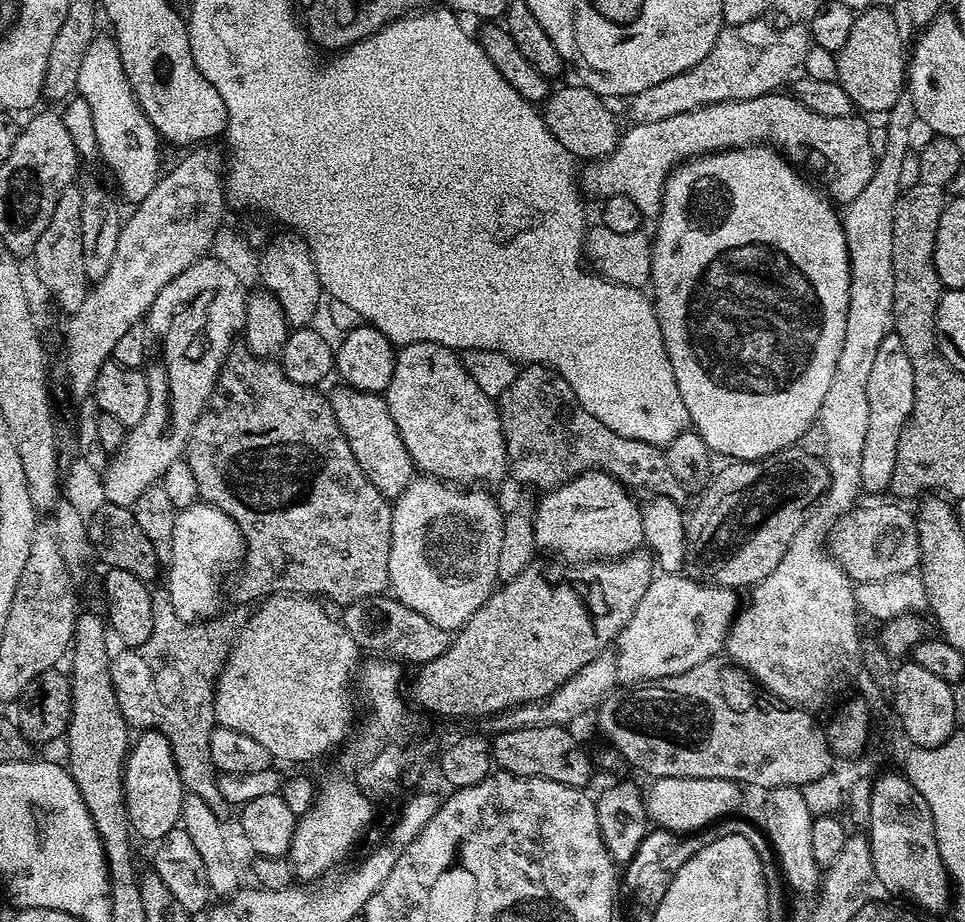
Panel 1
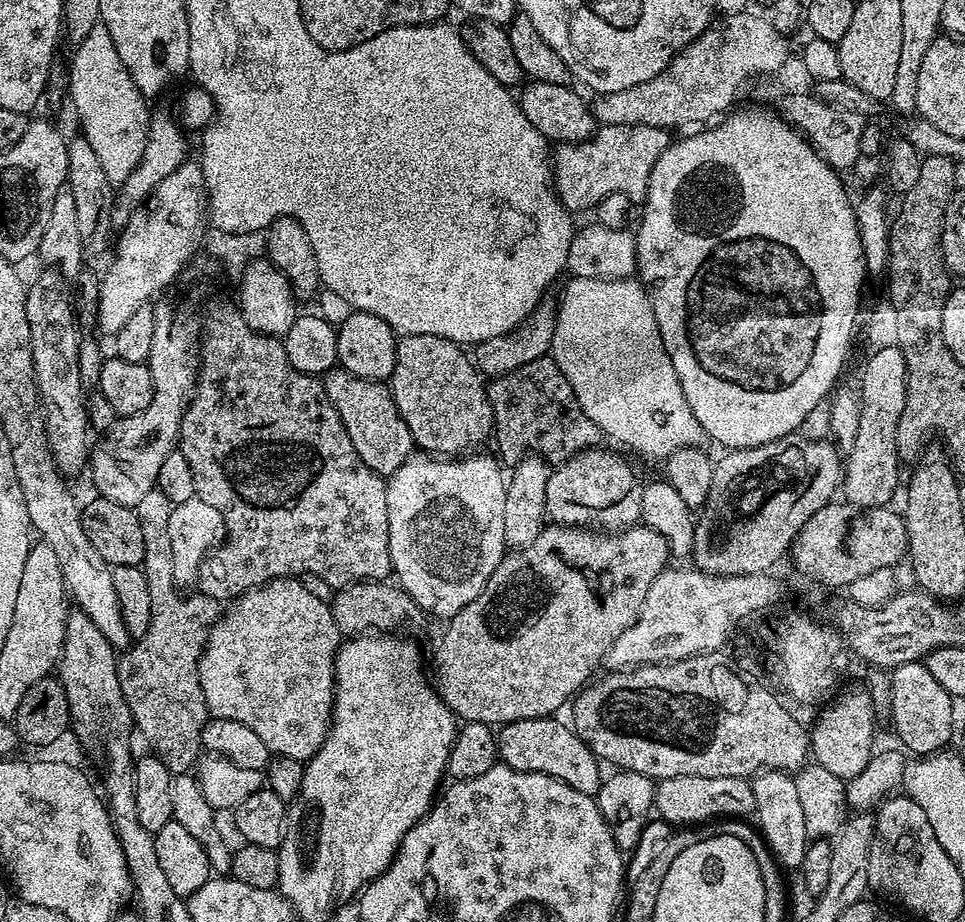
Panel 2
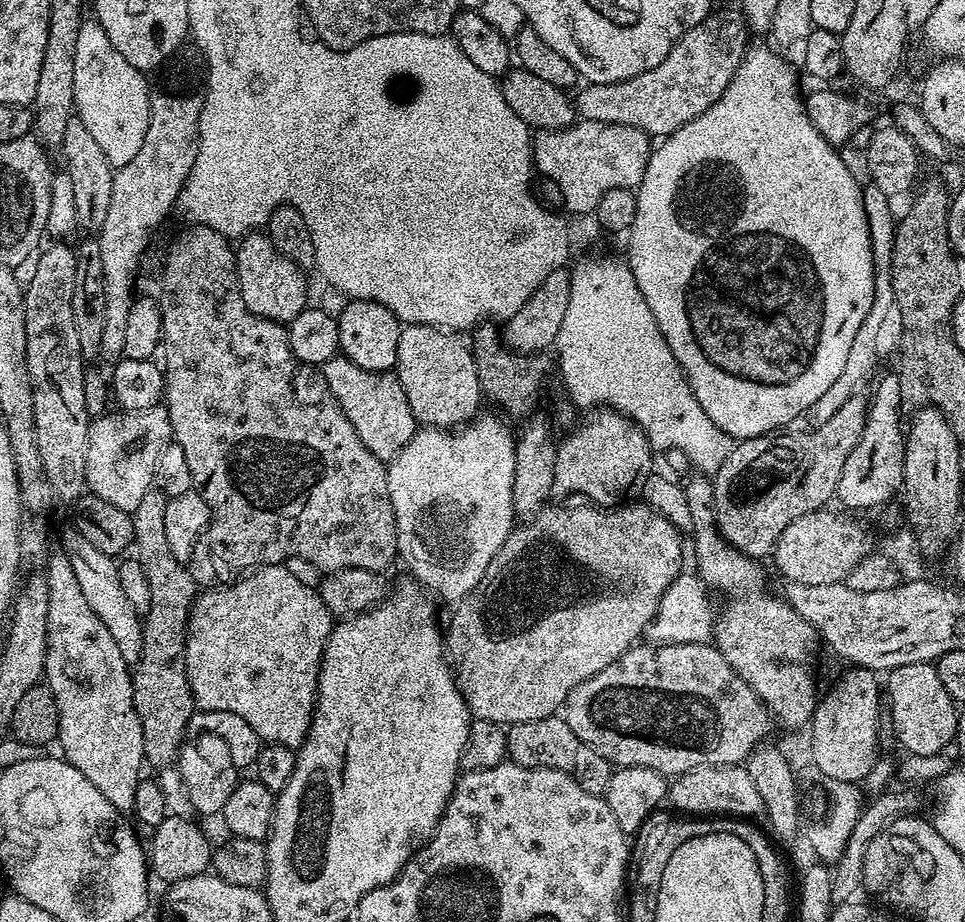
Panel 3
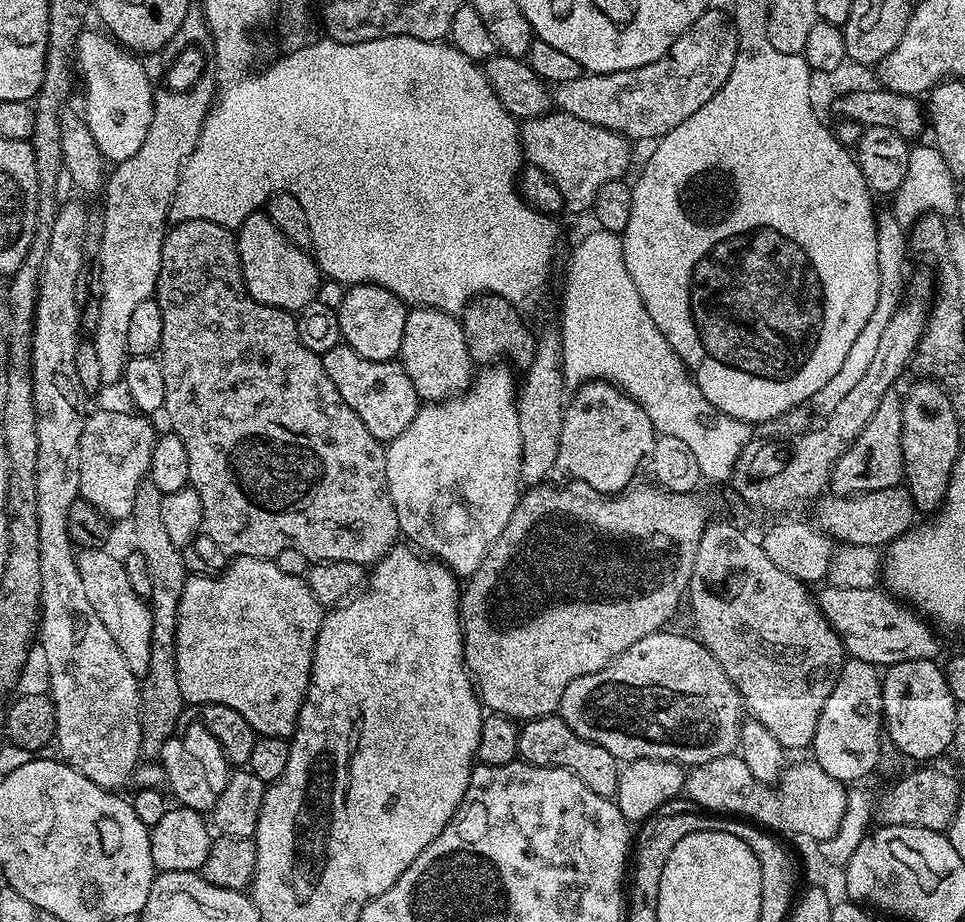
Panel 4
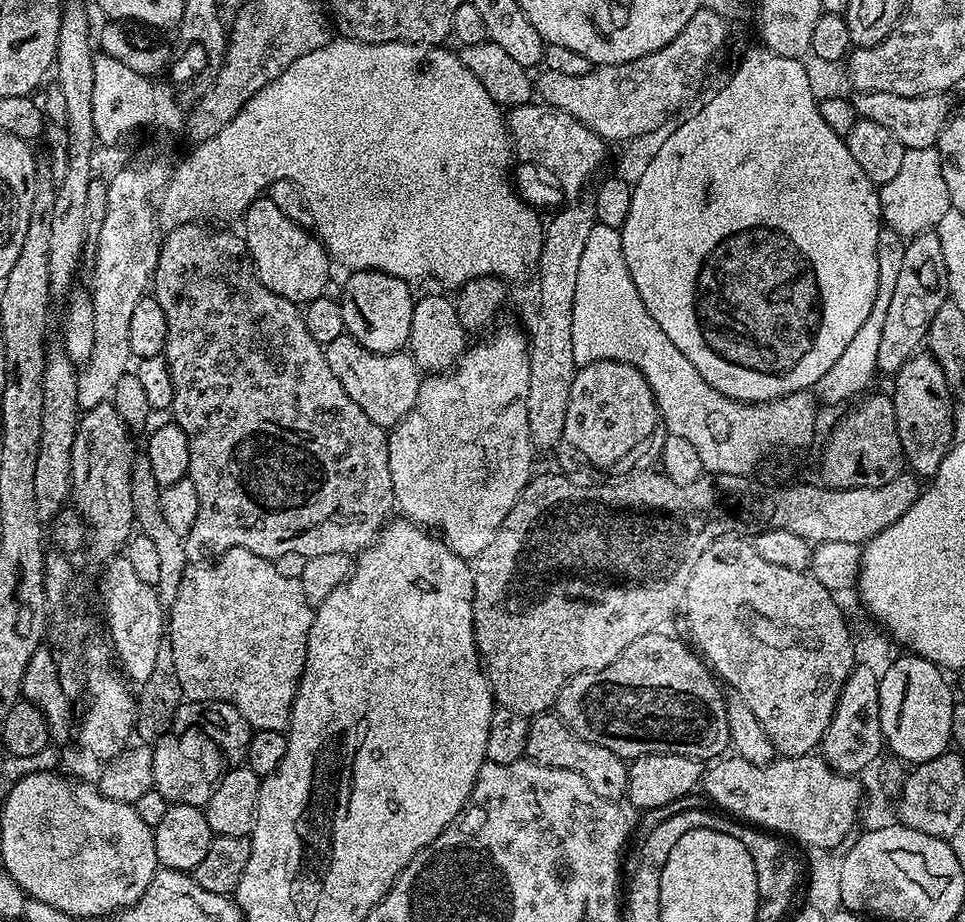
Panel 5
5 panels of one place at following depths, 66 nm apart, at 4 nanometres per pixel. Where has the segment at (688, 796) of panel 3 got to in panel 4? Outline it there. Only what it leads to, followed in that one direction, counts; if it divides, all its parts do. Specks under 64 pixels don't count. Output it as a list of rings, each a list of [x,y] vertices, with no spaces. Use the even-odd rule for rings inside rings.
[[[739,754],[714,758],[714,762],[693,767],[684,778],[686,796],[689,796],[694,803],[701,804],[704,807],[701,809],[709,813],[735,814],[740,818],[751,818],[757,825],[768,830],[775,830],[777,833],[788,832],[792,836],[807,834],[808,837],[822,841],[830,839],[839,831],[839,824],[846,813],[848,791],[849,789],[843,783],[830,777],[815,762],[796,764],[793,768],[792,765],[785,767],[783,776],[775,786],[760,784],[754,778],[754,774],[750,774],[750,769],[746,766],[746,762],[742,762]]]

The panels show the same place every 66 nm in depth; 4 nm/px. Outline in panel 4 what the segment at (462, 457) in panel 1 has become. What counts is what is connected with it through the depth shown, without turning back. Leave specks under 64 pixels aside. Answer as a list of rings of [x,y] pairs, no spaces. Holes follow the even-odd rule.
[[[416,306],[409,311],[398,360],[406,374],[410,374],[410,382],[414,382],[414,390],[424,402],[459,396],[474,379],[474,365],[466,346],[463,323],[453,313],[439,312],[437,308]]]

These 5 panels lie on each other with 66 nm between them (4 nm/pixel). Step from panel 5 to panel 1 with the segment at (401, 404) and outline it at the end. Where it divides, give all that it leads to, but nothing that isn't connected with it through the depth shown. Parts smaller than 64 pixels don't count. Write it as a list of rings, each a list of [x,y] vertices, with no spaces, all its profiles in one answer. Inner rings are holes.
[[[339,387],[330,392],[334,418],[338,418],[338,426],[358,466],[362,466],[362,474],[366,474],[366,478],[374,482],[374,486],[383,496],[400,496],[402,490],[414,479],[414,465],[402,442],[402,434],[398,434],[398,426],[394,426],[394,418],[390,418],[387,399],[378,392]]]

